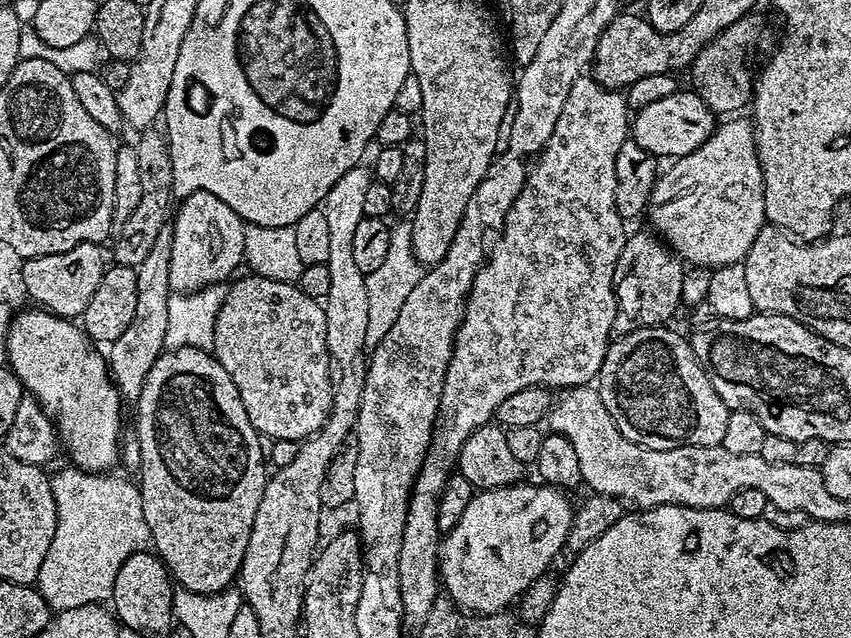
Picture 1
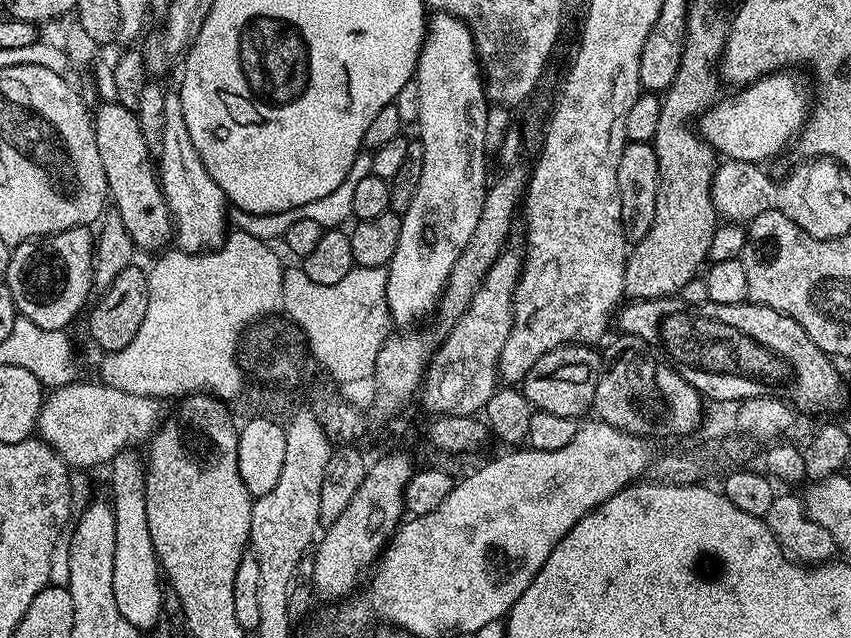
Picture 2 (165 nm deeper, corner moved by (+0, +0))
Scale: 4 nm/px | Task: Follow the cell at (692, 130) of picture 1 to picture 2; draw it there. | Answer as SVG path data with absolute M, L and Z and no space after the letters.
M791 71L774 72L754 83L741 87L737 96L716 103L700 117L701 138L724 160L741 160L759 165L760 160L776 156L788 143L795 141L810 115L810 88Z

